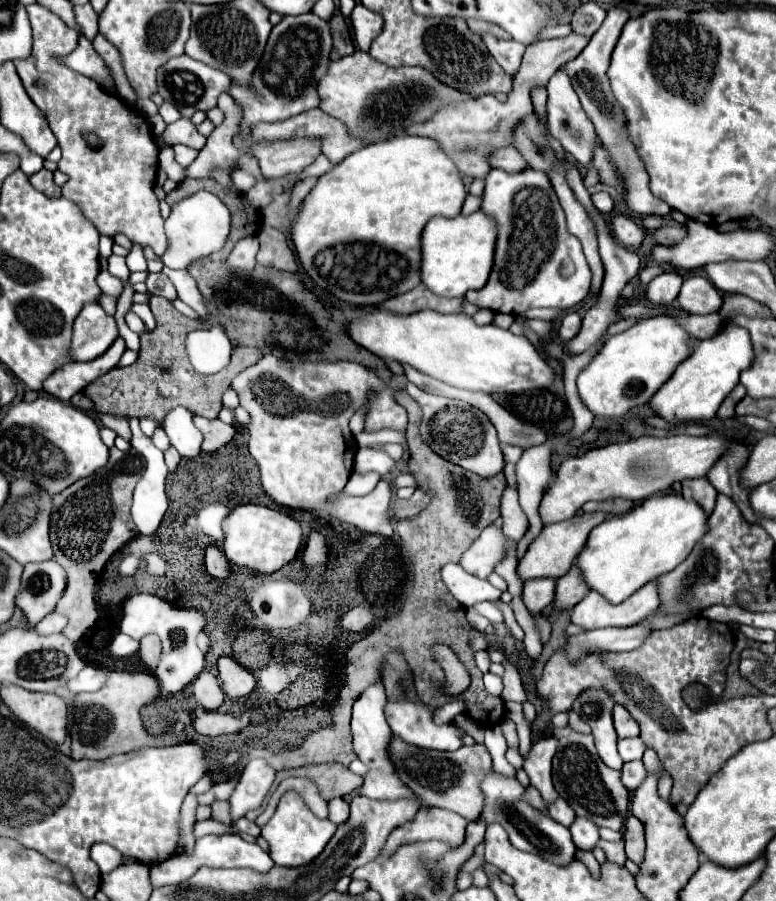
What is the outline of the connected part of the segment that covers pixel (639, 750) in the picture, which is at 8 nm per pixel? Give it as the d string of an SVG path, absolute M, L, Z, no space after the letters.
M639 736L637 738L621 738L617 744L619 744L619 754L625 762L641 760L643 752L647 750L647 746L643 744L643 740Z

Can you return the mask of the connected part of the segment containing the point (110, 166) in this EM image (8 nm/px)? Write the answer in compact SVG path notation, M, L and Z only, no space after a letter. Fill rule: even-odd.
M41 4L27 6L27 12L33 28L33 52L29 58L17 60L15 66L29 98L45 112L63 150L59 170L69 176L63 186L63 196L79 204L101 234L115 236L123 232L131 242L151 246L161 256L167 250L167 236L159 200L153 192L159 146L153 138L151 124L147 124L147 116L127 106L119 96L103 90L95 80L59 64L53 56L73 52L79 34ZM87 134L99 136L101 146L91 148L85 140Z

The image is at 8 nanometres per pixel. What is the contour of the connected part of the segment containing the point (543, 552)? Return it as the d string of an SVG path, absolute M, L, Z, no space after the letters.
M591 512L591 514L575 514L571 520L547 524L543 532L533 540L533 544L527 548L523 560L517 566L517 574L523 580L529 578L561 578L575 562L575 558L583 552L589 532L601 524L607 518L607 512Z

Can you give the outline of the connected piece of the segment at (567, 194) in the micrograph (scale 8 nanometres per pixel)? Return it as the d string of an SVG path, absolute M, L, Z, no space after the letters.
M557 166L557 170L551 170L547 172L547 176L551 178L553 182L553 188L559 196L559 202L565 210L565 216L567 216L567 230L571 230L573 236L577 236L583 244L583 252L585 252L585 258L591 266L591 272L593 272L593 280L591 280L591 292L597 296L599 290L601 290L601 282L603 282L603 276L605 276L605 268L603 268L603 262L599 258L599 252L597 252L597 238L595 238L595 228L593 224L589 222L589 216L587 212L579 206L579 202L575 200L575 194L573 190L567 186L567 180L565 180L565 170L563 166Z

